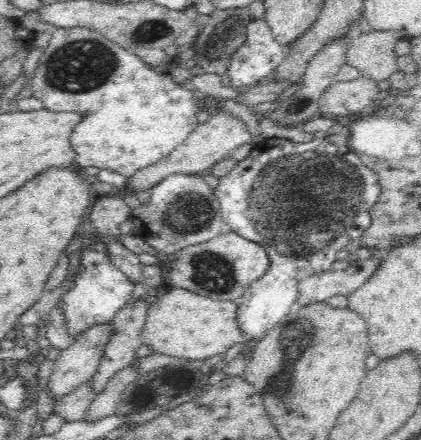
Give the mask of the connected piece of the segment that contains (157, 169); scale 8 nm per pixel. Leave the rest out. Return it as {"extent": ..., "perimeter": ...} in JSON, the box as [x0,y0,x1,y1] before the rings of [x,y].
{"extent":[126,110,254,197],"perimeter":[[[218,110],[216,113],[211,113],[207,121],[198,124],[196,129],[188,136],[188,139],[176,147],[172,154],[160,159],[152,166],[144,167],[128,179],[126,189],[128,193],[133,192],[144,197],[152,187],[156,187],[160,184],[160,181],[164,181],[170,175],[203,175],[214,167],[218,161],[228,157],[229,153],[234,151],[236,147],[252,142],[254,142],[254,136],[251,132],[248,132],[248,127],[240,118],[236,118],[224,110]]]}

